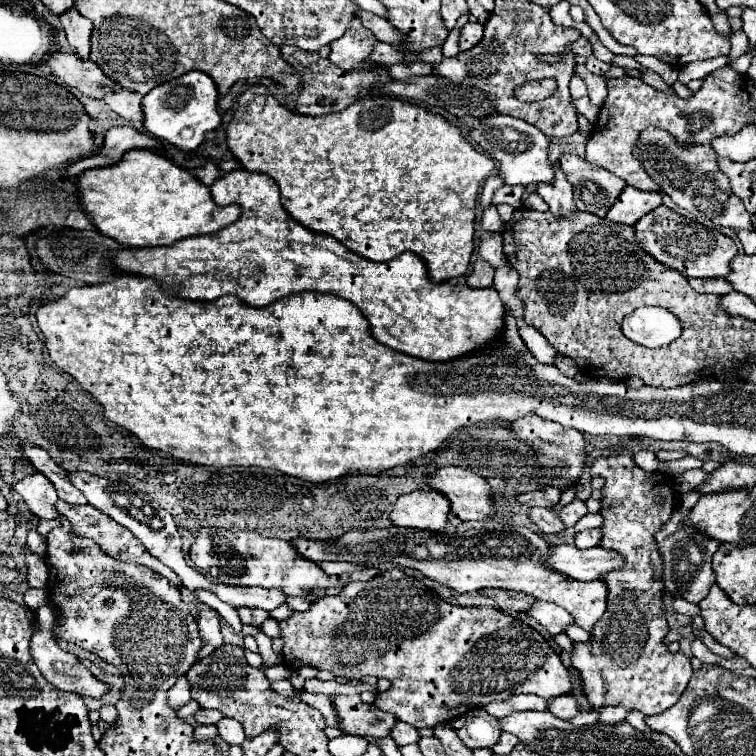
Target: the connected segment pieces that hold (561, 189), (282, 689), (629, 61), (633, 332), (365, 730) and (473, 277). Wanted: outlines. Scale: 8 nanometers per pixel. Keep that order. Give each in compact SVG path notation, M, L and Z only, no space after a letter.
M555 165L555 169L557 169L555 181L551 185L545 185L545 183L537 185L537 193L549 205L549 211L553 215L571 217L571 215L577 213L577 207L575 207L575 201L573 201L573 187L571 187L571 183L567 183L559 165Z
M275 681L275 683L271 683L271 687L277 691L277 693L281 693L281 695L289 695L289 697L301 697L303 695L303 689L295 689L293 685L291 685L291 681Z
M616 55L613 59L613 66L636 69L639 71L642 69L642 65L639 64L633 57L624 55Z
M639 307L621 323L623 335L643 347L663 347L673 343L683 327L679 319L663 307Z
M337 695L333 705L341 717L339 729L343 733L383 739L391 735L391 727L397 723L395 715L381 711L373 703L363 703L359 695Z
M479 259L473 265L471 275L467 277L467 285L471 287L493 287L494 268L483 260Z

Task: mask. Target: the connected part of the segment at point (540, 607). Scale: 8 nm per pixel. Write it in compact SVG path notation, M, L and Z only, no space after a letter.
M537 601L533 605L533 609L527 611L537 623L541 623L551 635L559 635L565 633L569 625L575 623L575 619L571 619L571 613L563 611L563 607L555 605L555 603L547 603L547 601Z

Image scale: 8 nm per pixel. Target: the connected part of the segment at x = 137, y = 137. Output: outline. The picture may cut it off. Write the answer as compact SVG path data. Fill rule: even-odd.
M111 127L105 133L105 145L103 149L87 159L81 159L77 163L73 163L65 175L67 177L77 177L81 173L85 173L87 169L97 169L97 167L111 167L117 165L123 155L131 149L151 149L151 151L163 151L163 145L149 137L147 133L141 133L133 127Z

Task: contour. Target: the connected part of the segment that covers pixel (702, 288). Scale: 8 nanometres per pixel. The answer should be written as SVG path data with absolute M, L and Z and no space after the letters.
M689 279L689 285L697 291L697 293L715 293L715 295L727 295L733 291L731 283L727 283L727 279Z

